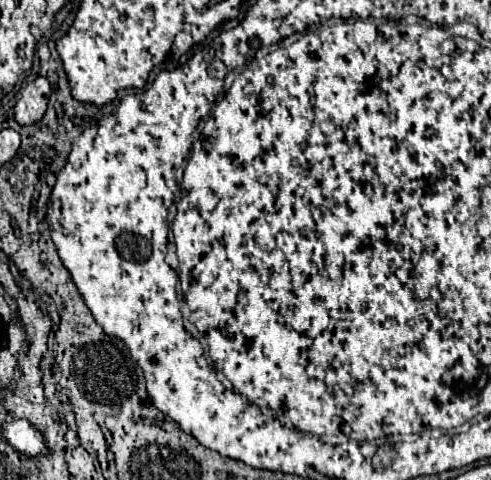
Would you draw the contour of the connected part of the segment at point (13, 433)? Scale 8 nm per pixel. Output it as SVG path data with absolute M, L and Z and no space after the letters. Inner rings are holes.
M15 420L11 424L5 424L1 428L1 434L7 438L7 442L13 448L17 448L19 452L25 452L29 456L35 456L39 452L47 452L43 436L27 420Z

